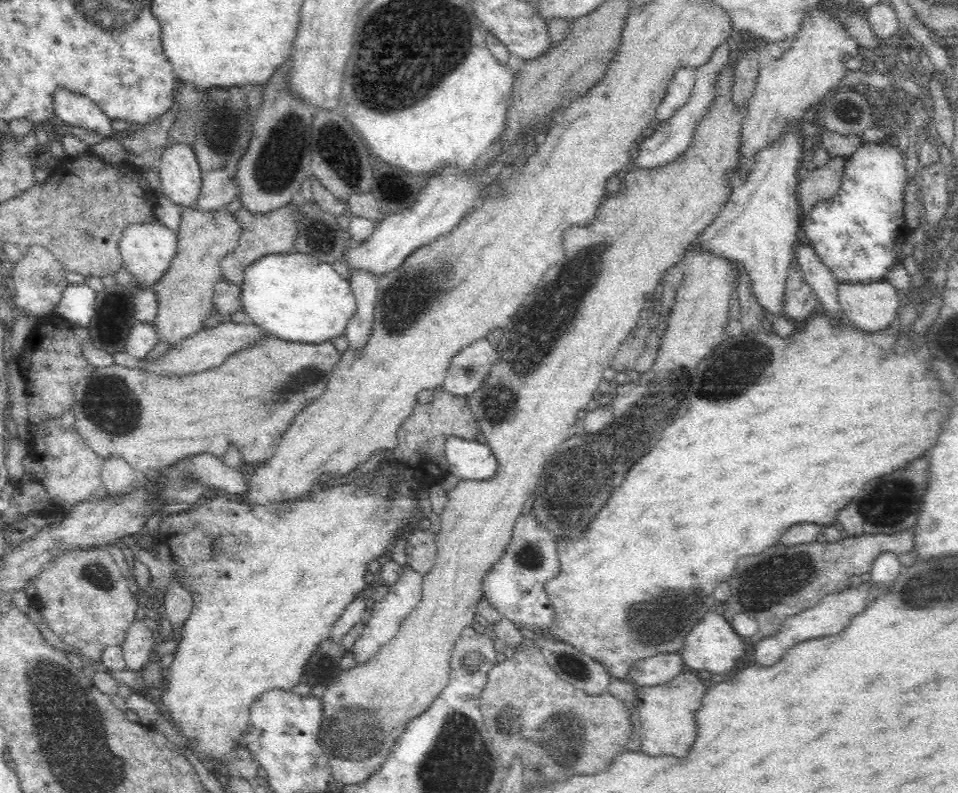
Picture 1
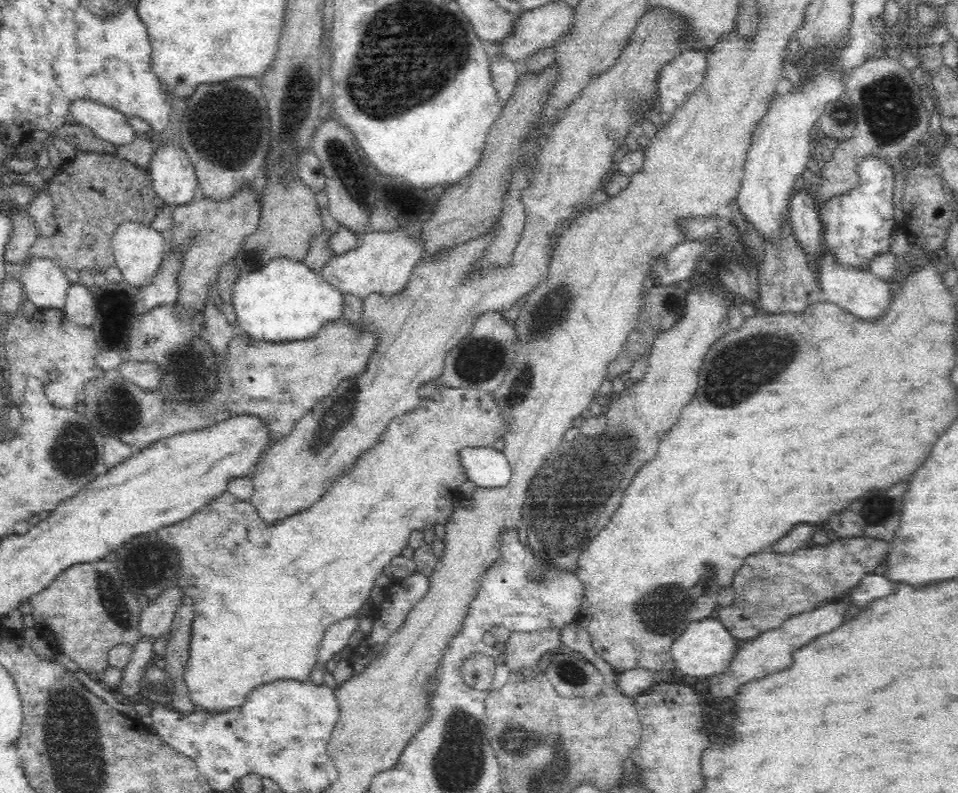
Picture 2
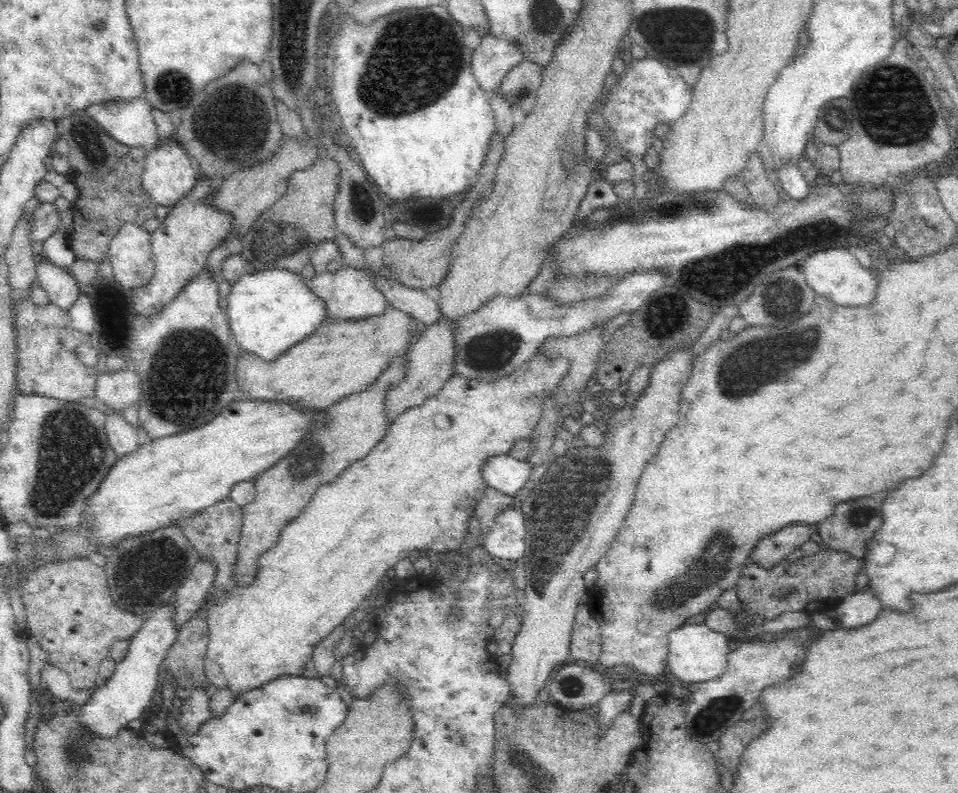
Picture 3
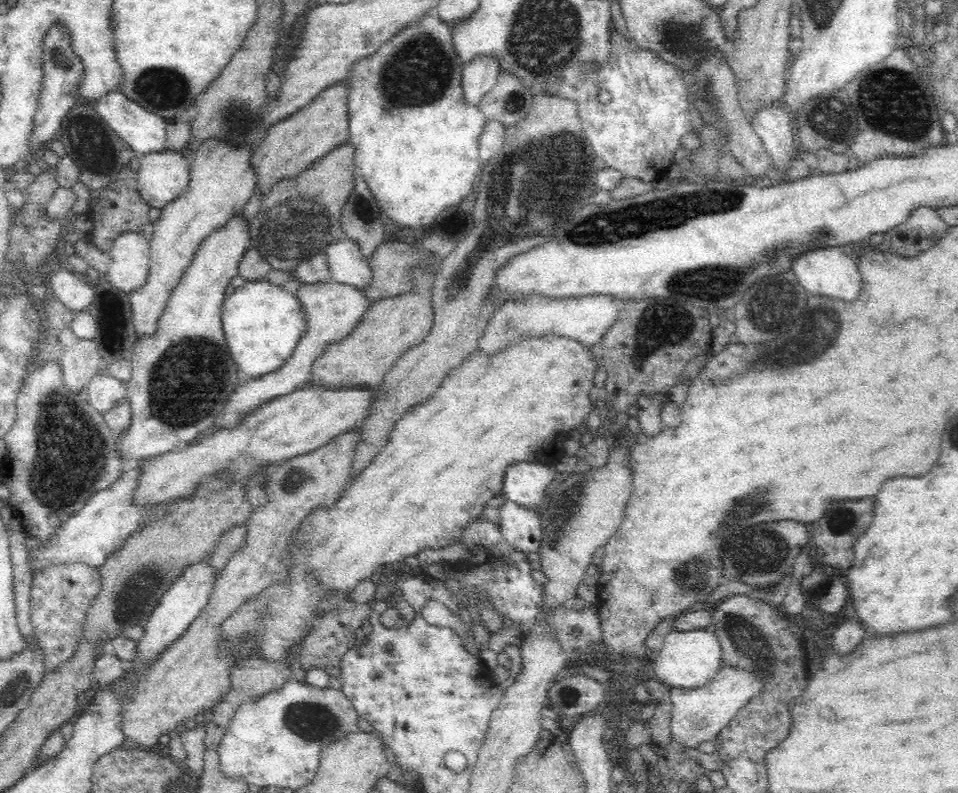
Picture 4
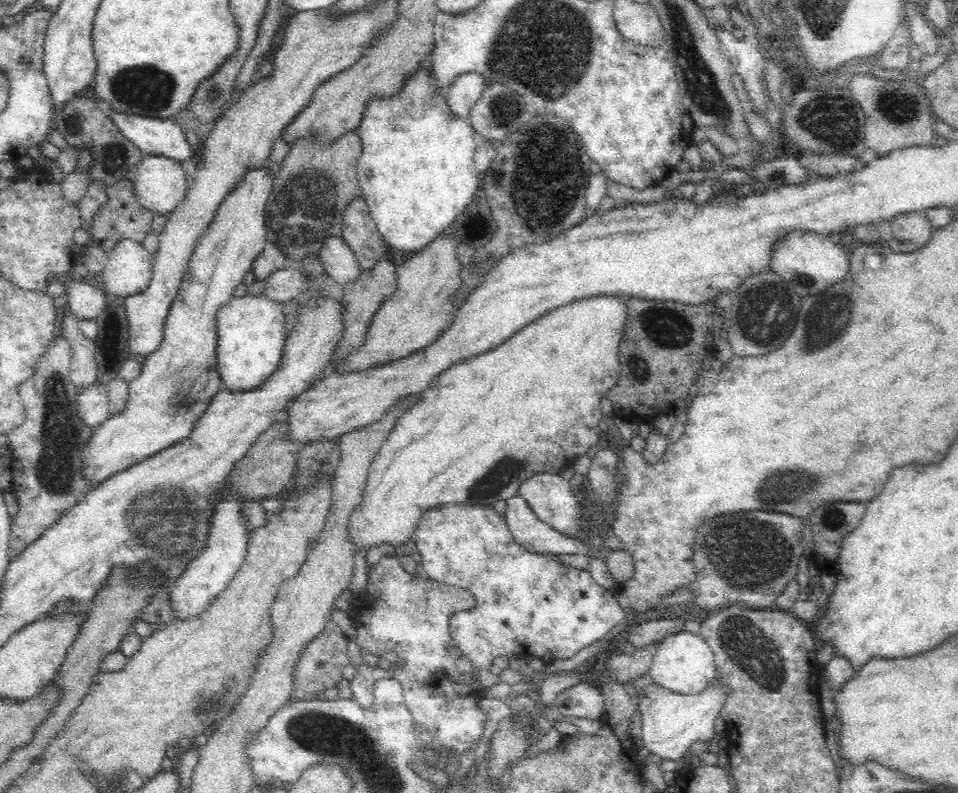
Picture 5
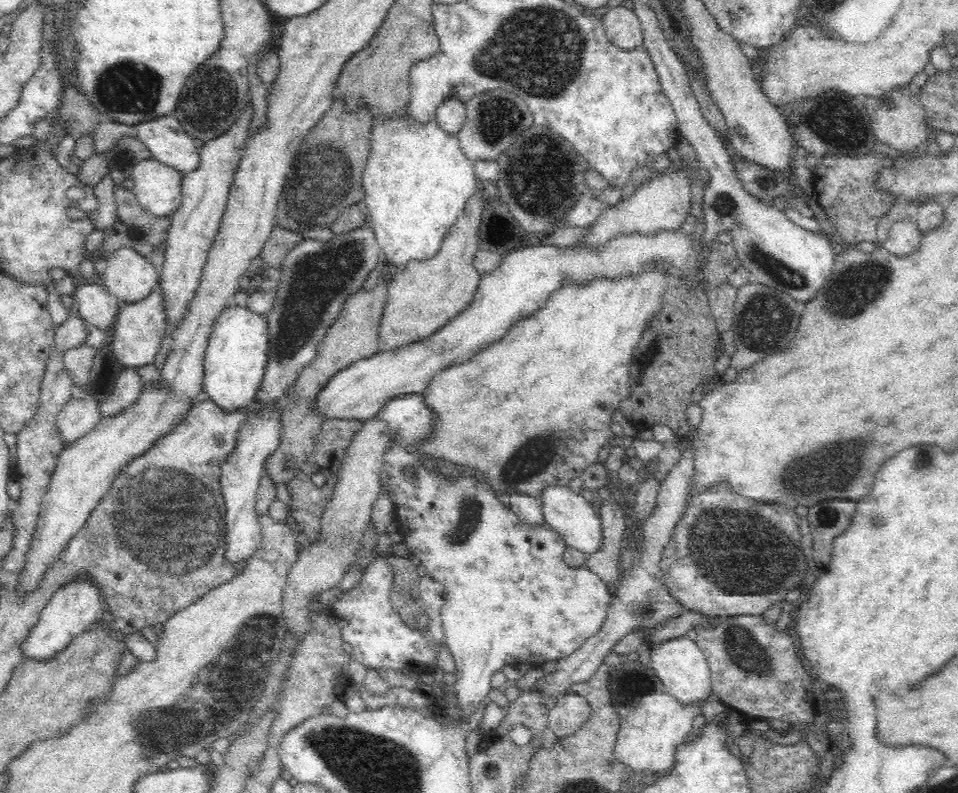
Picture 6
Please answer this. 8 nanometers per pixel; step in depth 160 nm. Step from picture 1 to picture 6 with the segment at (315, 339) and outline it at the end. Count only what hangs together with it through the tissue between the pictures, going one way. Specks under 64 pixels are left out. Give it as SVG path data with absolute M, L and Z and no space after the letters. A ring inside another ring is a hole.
M228 304L215 319L209 334L209 342L206 354L205 382L207 395L214 398L220 406L232 409L249 404L254 399L258 390L263 386L263 380L267 373L267 366L271 357L271 331L270 322L266 313L252 310L252 307Z

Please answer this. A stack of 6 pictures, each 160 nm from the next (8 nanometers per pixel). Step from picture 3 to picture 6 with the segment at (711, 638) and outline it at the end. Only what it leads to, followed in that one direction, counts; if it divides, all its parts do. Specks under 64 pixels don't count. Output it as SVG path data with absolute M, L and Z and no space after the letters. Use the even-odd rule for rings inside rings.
M682 635L658 645L650 653L650 670L662 681L666 692L682 703L706 699L711 692L711 668L707 655L695 640Z

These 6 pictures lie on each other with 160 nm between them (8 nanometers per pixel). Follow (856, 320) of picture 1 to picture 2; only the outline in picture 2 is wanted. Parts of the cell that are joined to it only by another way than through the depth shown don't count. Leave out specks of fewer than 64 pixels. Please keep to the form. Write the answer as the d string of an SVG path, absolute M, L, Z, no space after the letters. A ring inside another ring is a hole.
M823 256L820 273L820 288L824 299L830 301L852 317L872 324L886 317L891 309L895 294L890 288L890 282L880 279L872 271L858 271L840 268L830 257Z

